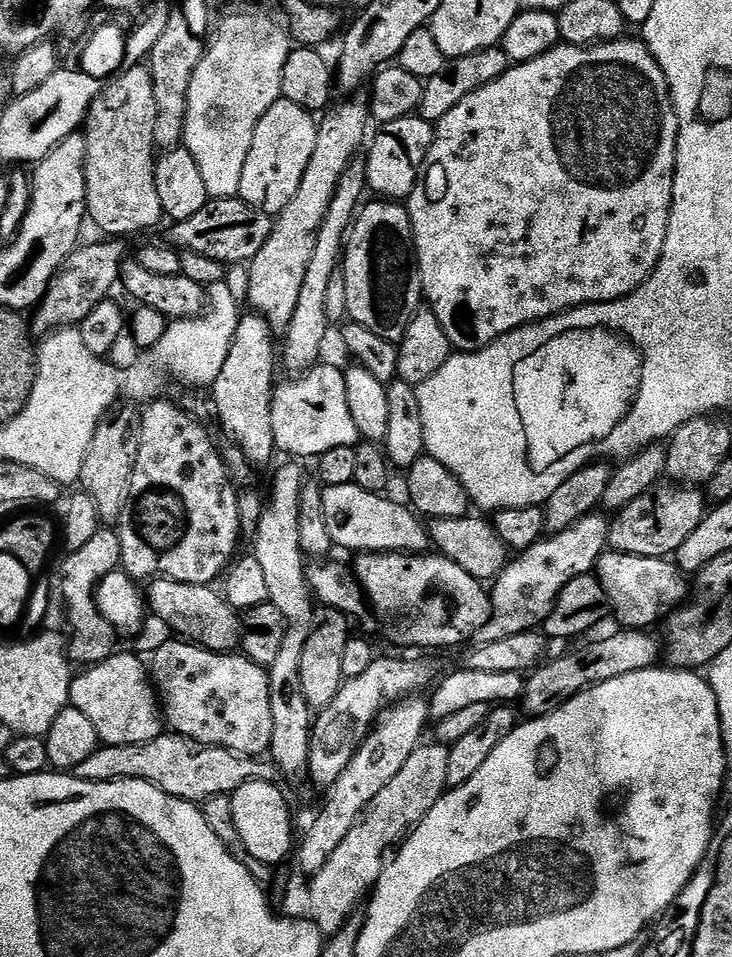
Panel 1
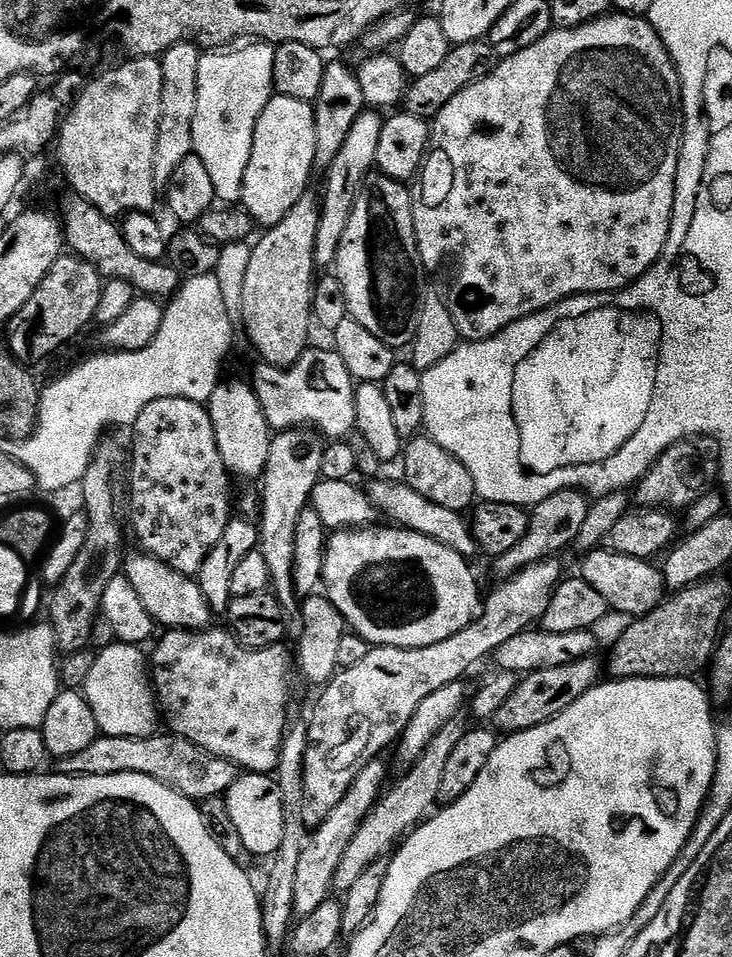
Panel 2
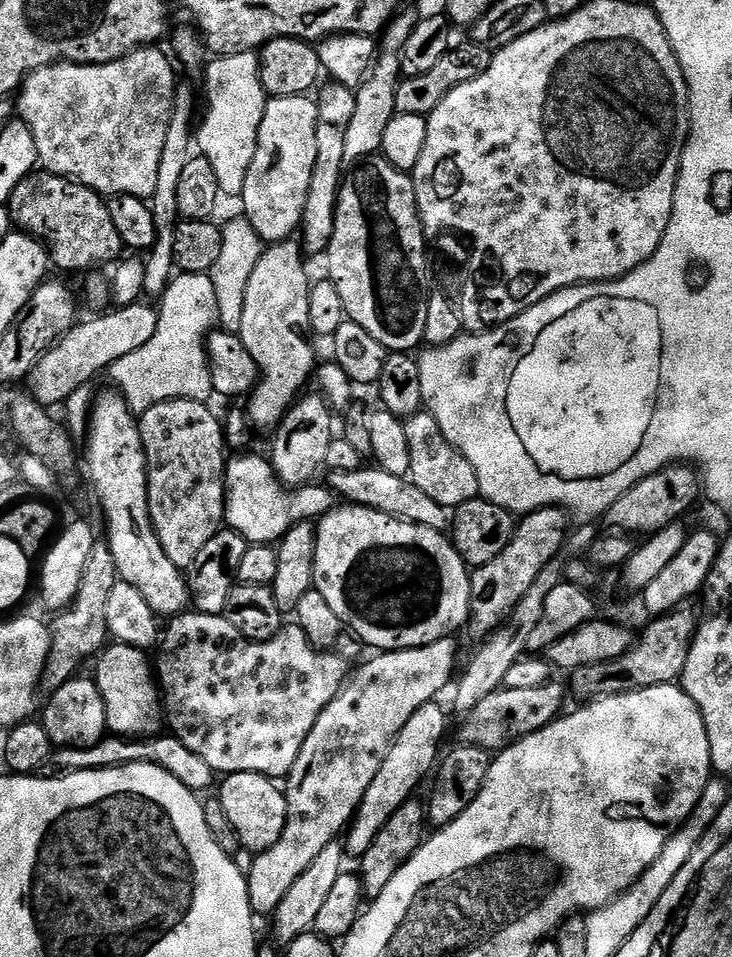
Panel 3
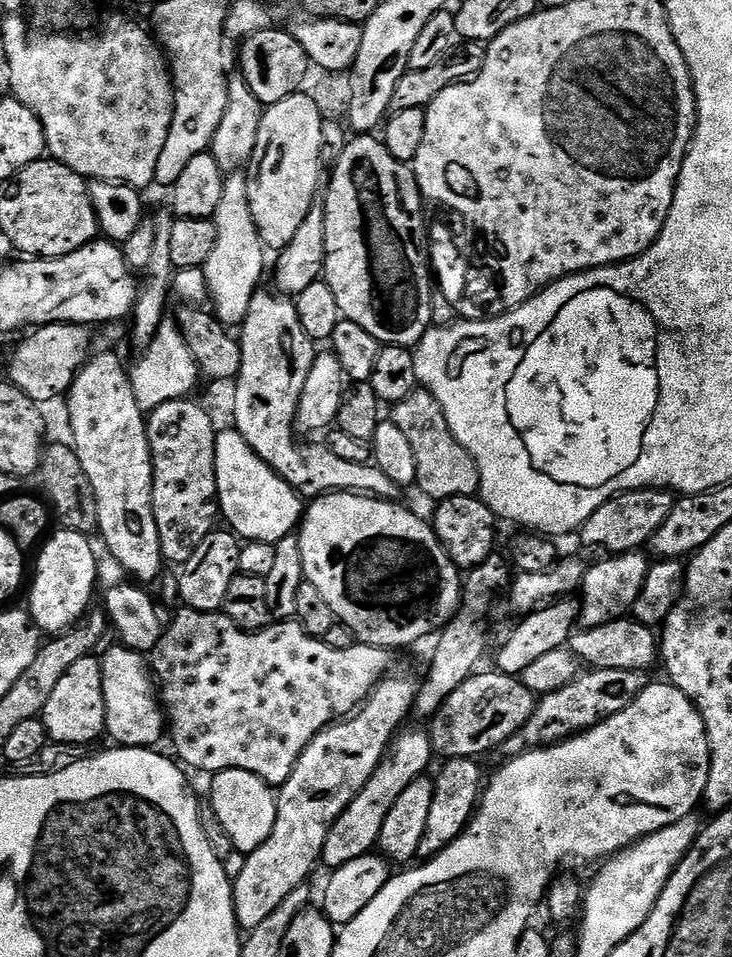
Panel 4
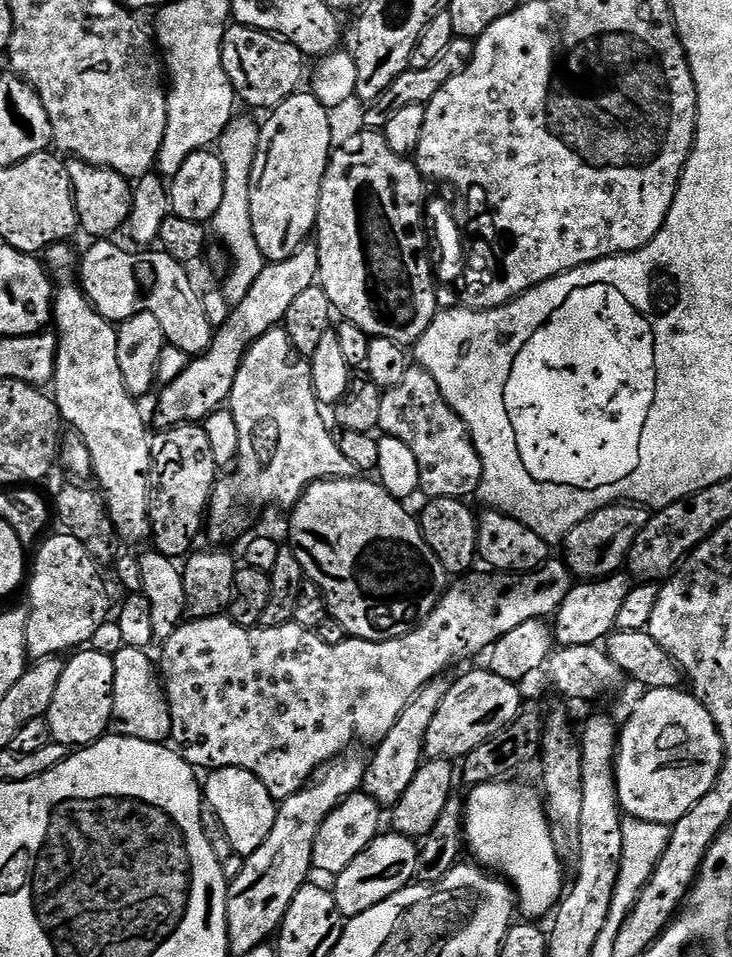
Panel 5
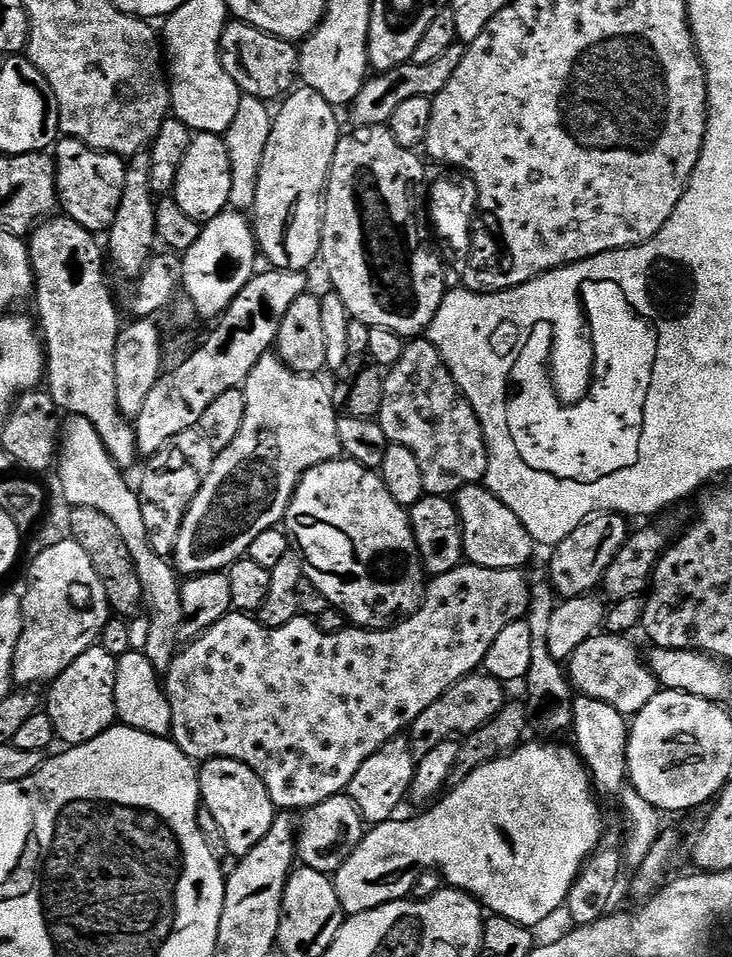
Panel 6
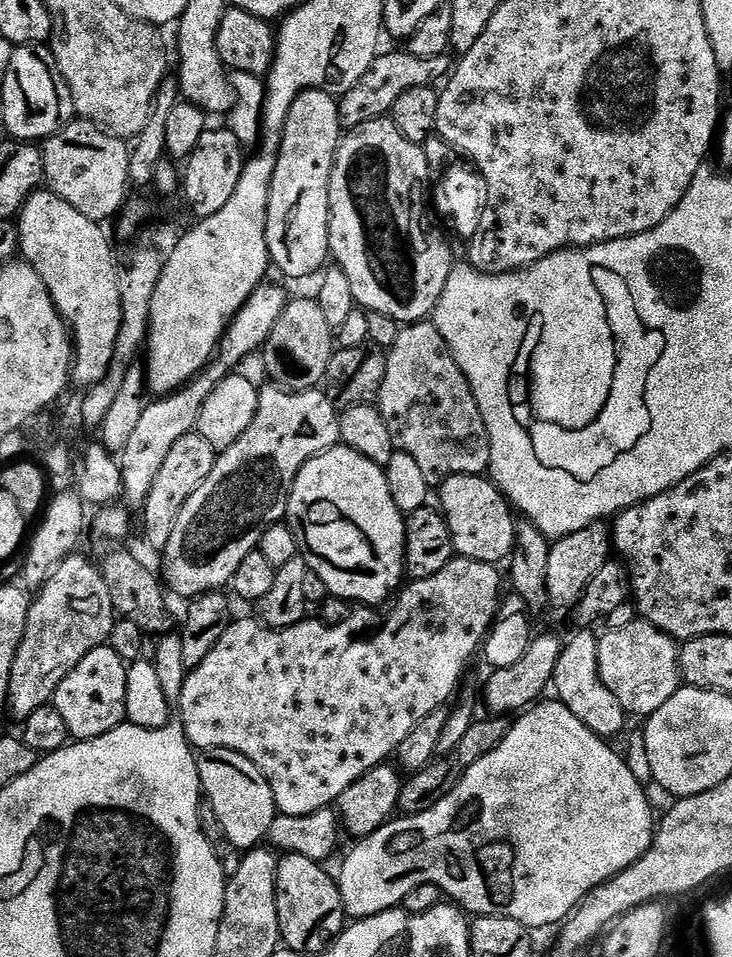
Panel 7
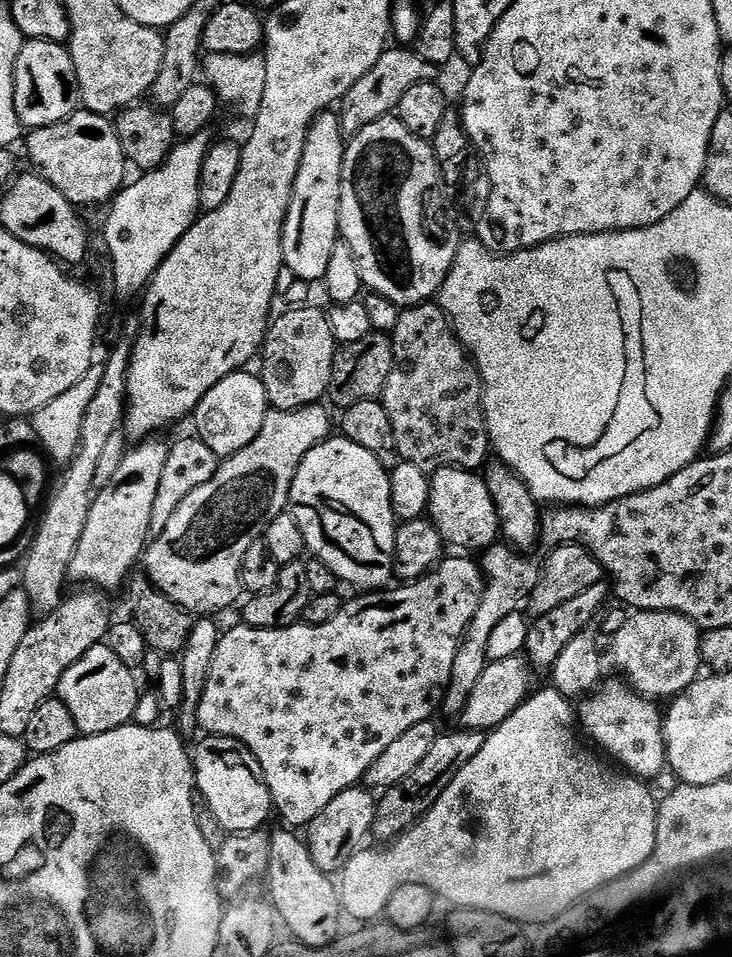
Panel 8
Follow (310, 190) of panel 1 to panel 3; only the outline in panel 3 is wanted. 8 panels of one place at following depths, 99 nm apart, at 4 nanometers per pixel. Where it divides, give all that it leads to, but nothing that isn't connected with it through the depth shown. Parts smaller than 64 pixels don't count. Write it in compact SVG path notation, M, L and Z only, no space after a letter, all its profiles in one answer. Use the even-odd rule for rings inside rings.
M296 238L277 240L269 243L263 254L258 258L258 266L254 266L254 274L250 274L250 282L246 282L246 302L242 310L242 326L239 338L246 346L250 358L254 358L258 379L255 388L247 397L246 415L253 429L271 433L280 427L288 409L296 403L305 391L304 383L313 379L317 367L316 352L308 341L310 337L310 279L304 269L306 253L301 241Z

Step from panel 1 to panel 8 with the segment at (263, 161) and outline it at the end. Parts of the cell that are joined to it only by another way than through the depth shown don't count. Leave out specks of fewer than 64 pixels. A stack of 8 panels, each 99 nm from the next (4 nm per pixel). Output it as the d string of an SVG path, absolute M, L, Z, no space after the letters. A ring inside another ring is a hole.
M335 111L320 113L308 128L302 162L292 187L292 201L284 219L282 254L285 269L297 280L323 281L330 254L340 240L340 191L346 137Z

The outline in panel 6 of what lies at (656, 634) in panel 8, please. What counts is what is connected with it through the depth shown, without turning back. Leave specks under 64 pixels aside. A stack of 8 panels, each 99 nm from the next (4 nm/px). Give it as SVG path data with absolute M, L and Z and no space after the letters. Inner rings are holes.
M597 634L582 642L567 661L566 675L579 695L589 696L614 706L627 718L634 718L654 698L658 685L645 657L631 644L624 634Z

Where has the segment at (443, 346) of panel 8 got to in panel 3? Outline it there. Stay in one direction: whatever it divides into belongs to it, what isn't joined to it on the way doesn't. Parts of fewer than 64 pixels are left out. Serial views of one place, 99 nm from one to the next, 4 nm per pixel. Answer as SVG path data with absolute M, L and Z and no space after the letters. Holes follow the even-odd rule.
M427 410L415 412L403 421L406 442L410 446L410 470L408 476L418 490L423 490L442 507L455 510L462 502L470 502L480 496L478 474L474 466L442 434L438 422Z

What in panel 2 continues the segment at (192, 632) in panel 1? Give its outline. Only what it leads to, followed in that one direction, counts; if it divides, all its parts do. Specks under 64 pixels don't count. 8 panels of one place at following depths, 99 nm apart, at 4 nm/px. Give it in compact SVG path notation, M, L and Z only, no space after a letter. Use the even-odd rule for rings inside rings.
M147 554L139 555L123 561L122 574L129 580L155 623L164 630L198 632L207 629L213 623L214 613L206 602L199 583L158 558Z

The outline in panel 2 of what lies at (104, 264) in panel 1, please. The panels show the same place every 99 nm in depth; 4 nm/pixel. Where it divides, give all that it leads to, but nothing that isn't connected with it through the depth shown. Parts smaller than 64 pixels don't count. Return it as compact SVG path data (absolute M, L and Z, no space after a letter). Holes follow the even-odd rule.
M74 254L61 255L54 266L50 268L46 278L39 284L38 290L30 296L22 310L9 321L9 348L19 362L33 366L52 355L62 344L74 339L88 324L92 324L96 317L104 278L92 264Z

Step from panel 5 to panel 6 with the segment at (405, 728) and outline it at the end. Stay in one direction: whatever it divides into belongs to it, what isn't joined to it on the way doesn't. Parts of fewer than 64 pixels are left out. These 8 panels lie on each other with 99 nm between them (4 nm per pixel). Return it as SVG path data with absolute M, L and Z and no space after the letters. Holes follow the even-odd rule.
M407 735L395 736L378 754L370 754L358 774L350 778L346 789L346 795L356 804L363 819L369 825L375 826L384 824L387 820L393 819L400 808L400 803L408 800L408 791L412 785L412 779L416 773L417 757L412 754L412 741Z

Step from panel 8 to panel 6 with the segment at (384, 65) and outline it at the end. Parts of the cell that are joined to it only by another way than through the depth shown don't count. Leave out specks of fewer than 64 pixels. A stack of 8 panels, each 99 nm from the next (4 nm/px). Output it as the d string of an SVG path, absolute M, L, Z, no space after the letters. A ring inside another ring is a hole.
M457 43L444 51L439 58L429 64L413 64L411 62L402 66L394 66L392 70L369 75L364 81L362 90L358 90L358 98L354 98L350 105L350 120L357 128L373 128L379 124L387 125L388 119L410 98L429 98L436 96L454 78L454 70L464 57L465 45Z

